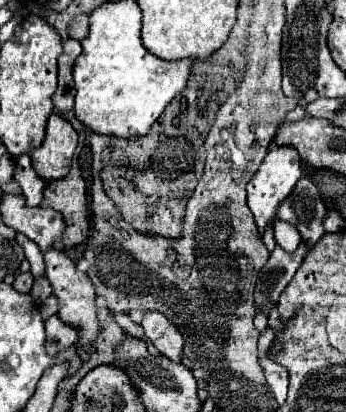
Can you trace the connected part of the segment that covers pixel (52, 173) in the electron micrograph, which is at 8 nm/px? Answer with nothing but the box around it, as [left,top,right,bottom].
[29,113,77,181]

